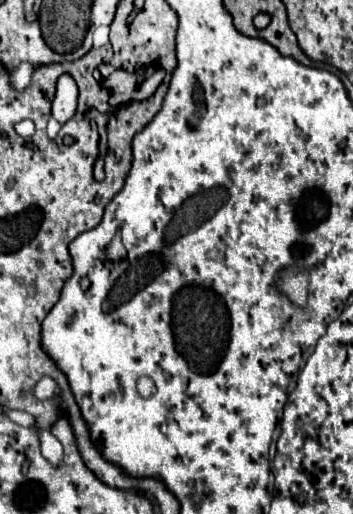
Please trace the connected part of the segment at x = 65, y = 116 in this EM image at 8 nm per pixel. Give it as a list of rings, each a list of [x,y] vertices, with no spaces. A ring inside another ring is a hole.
[[[63,74],[57,80],[57,94],[53,100],[53,118],[59,124],[65,124],[73,118],[77,108],[77,84],[69,74]]]

